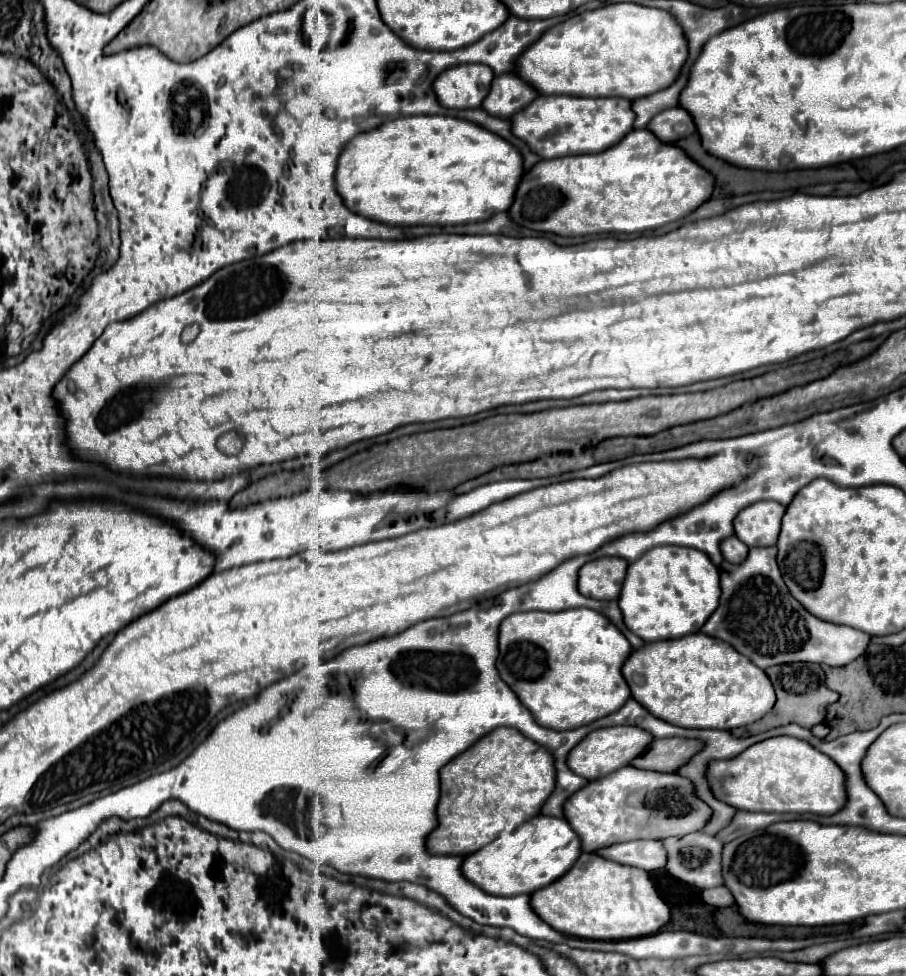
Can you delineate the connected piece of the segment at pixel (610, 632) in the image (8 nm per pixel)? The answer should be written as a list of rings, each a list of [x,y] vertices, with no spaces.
[[[572,608],[562,612],[518,612],[500,624],[500,656],[496,668],[502,680],[516,692],[520,702],[532,712],[534,720],[552,730],[572,730],[586,726],[614,710],[630,698],[630,686],[622,676],[622,666],[632,654],[624,634],[600,612]]]

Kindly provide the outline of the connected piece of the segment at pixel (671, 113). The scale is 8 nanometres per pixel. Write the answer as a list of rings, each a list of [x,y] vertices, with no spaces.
[[[676,106],[676,108],[666,108],[662,110],[658,116],[654,116],[648,124],[650,132],[654,132],[662,142],[678,142],[682,140],[686,134],[696,132],[696,124],[692,120],[692,116]]]

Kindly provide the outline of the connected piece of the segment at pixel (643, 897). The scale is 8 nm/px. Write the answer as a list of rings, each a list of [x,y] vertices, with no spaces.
[[[586,852],[578,858],[578,862],[574,864],[574,870],[570,870],[566,878],[560,878],[560,882],[554,882],[532,894],[532,908],[554,930],[566,936],[578,936],[588,940],[628,940],[628,938],[650,936],[650,934],[656,934],[662,926],[666,926],[672,918],[668,904],[660,898],[646,870],[624,866],[608,858],[602,858],[598,854],[586,854]]]

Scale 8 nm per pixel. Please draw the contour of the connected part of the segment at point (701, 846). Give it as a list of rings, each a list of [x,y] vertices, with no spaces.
[[[704,832],[688,834],[686,838],[670,838],[670,842],[664,842],[664,848],[668,850],[666,870],[674,878],[678,878],[690,886],[696,886],[700,890],[724,884],[724,878],[722,878],[722,848],[724,848],[724,844],[718,838],[708,836]]]

